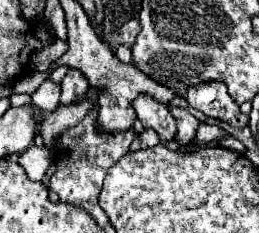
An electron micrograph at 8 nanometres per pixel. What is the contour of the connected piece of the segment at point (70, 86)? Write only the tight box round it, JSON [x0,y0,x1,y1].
[61,69,89,105]

